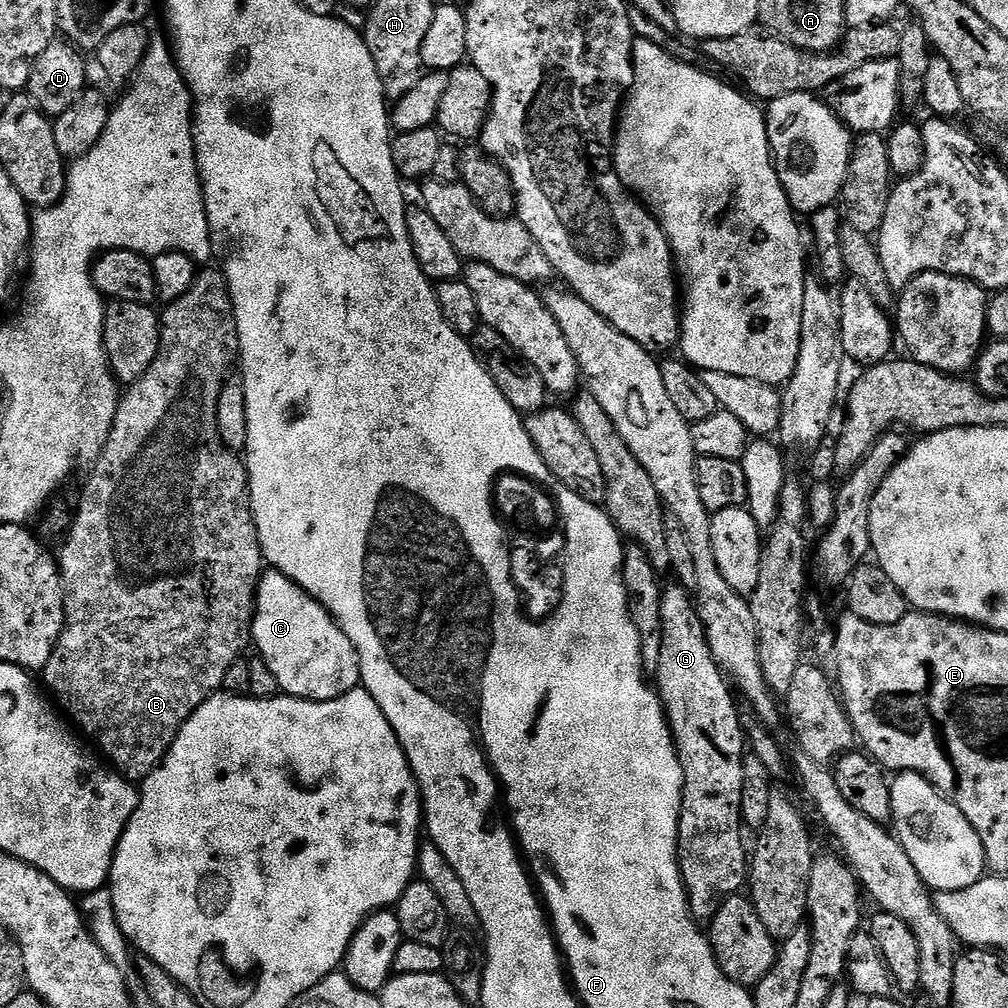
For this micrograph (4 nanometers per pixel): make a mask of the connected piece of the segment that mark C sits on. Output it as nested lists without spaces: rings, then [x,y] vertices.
[[[268,570],[261,575],[256,587],[256,615],[252,618],[251,639],[258,651],[259,659],[274,670],[281,693],[297,696],[300,700],[333,700],[350,690],[361,687],[360,659],[346,634],[336,624],[336,619],[324,609],[302,586],[298,586],[289,576]]]

